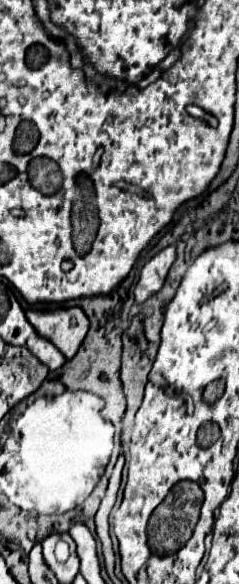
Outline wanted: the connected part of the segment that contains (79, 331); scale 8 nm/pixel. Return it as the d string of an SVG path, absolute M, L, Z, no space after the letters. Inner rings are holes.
M60 307L52 311L28 309L26 319L42 337L50 339L64 353L66 359L74 357L90 327L90 321L80 307Z

